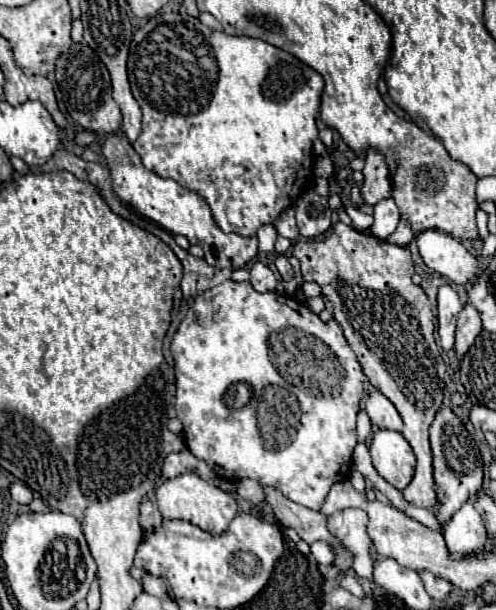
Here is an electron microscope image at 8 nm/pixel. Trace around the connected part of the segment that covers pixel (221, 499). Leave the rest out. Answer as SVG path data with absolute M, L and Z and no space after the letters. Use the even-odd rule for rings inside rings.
M184 473L180 477L164 481L156 489L156 505L158 505L164 519L184 519L184 521L190 521L212 535L226 531L228 523L238 513L238 505L234 501L232 493L226 493L226 491L206 483L196 473Z

